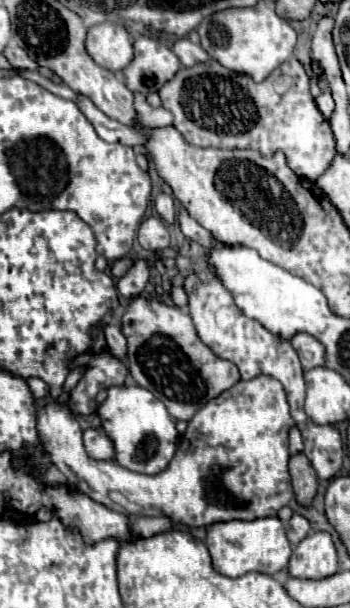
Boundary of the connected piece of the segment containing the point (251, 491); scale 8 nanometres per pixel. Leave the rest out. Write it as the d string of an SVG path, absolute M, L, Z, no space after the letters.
M271 377L239 381L195 413L187 423L187 435L181 435L165 471L159 475L143 475L115 461L93 461L85 453L81 427L67 407L53 403L37 413L43 447L51 455L53 465L77 491L123 515L169 517L175 525L187 527L277 517L277 511L295 497L287 469L287 431L293 425L289 403L279 381Z

